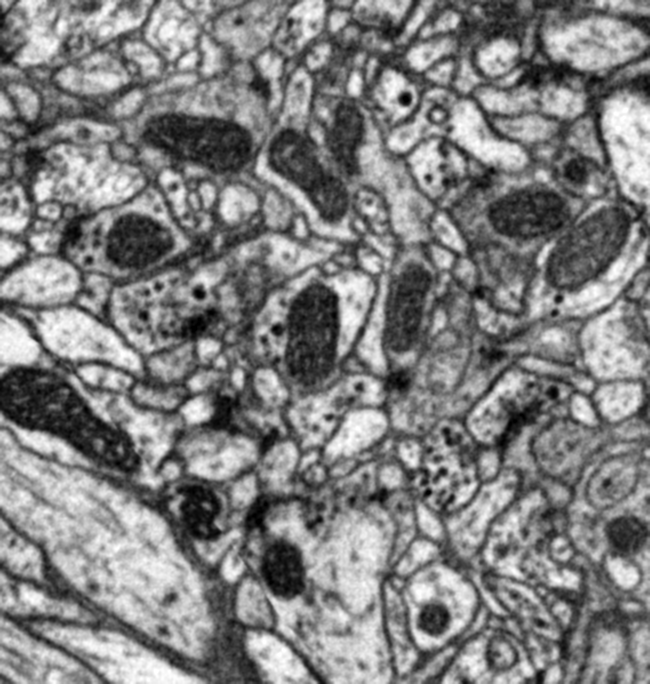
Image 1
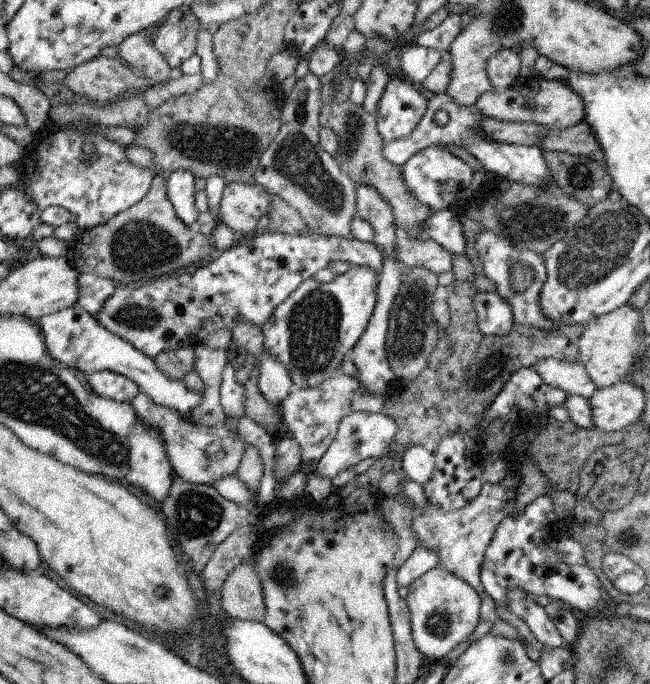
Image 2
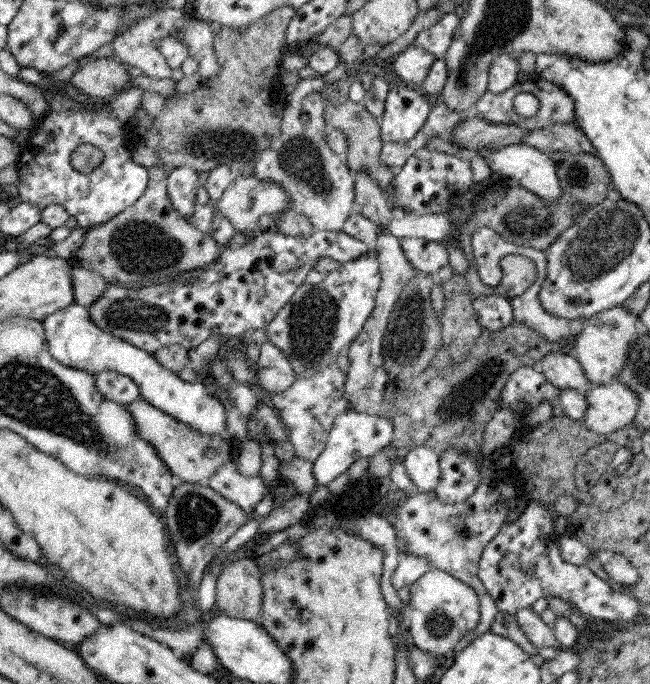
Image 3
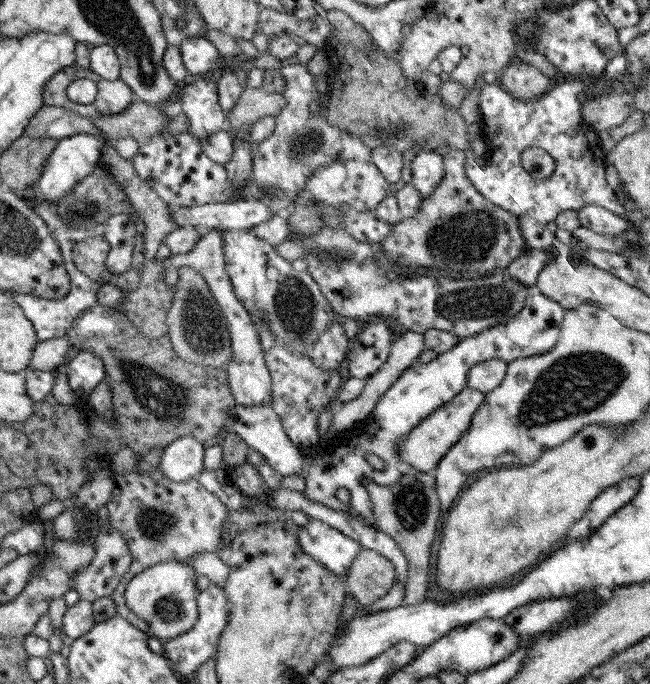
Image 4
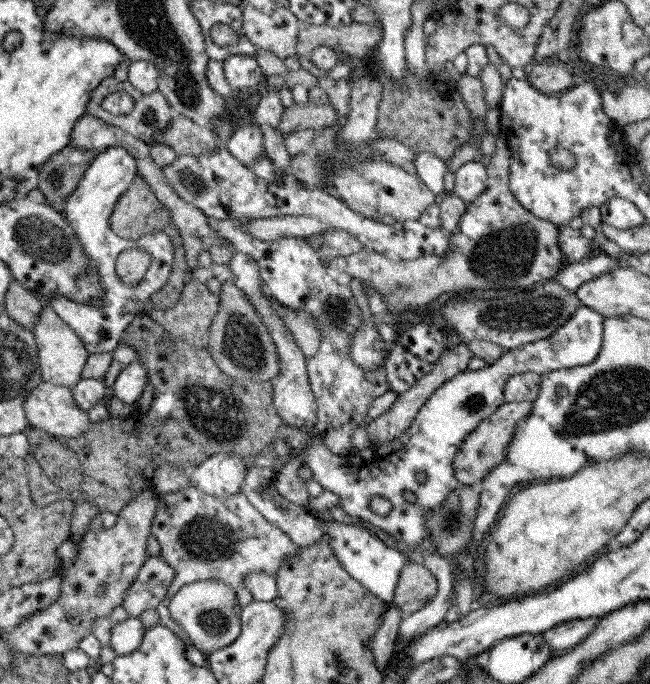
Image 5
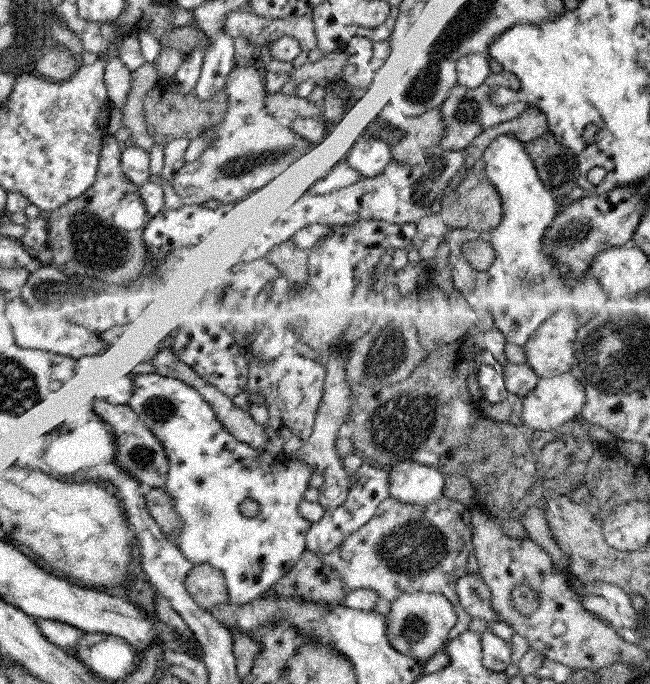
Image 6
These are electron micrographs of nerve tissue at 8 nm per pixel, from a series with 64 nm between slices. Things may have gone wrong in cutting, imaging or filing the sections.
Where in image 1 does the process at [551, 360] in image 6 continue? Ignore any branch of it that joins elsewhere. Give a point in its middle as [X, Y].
[613, 346]

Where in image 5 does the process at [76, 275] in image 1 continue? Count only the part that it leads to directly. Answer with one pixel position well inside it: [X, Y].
[623, 292]

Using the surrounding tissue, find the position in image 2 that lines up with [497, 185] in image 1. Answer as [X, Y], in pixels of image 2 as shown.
[502, 190]

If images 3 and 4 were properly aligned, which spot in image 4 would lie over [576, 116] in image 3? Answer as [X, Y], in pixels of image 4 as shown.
[32, 102]

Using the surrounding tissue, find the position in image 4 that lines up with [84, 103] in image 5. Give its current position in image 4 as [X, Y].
[43, 89]

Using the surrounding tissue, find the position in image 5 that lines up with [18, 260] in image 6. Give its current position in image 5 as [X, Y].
[587, 272]

